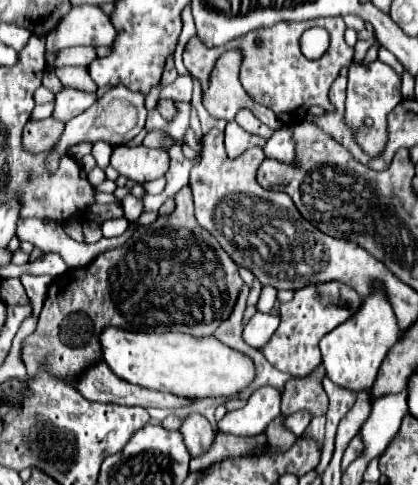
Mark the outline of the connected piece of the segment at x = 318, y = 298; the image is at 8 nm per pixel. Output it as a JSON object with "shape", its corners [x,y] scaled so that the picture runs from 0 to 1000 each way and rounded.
{"shape":[[[804,579],[713,596],[703,616],[670,633],[670,670],[646,695],[646,703],[632,711],[627,728],[660,761],[679,769],[694,769],[703,777],[727,777],[746,769],[770,748],[761,703],[785,682],[794,682],[799,674],[823,666],[833,654],[842,654],[852,637],[861,633],[861,625],[866,616],[847,596]]]}

